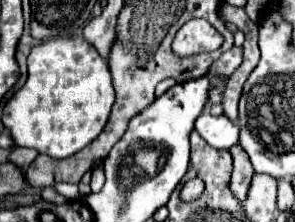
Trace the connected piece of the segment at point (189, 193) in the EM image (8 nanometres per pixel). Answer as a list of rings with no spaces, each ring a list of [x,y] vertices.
[[[194,178],[194,180],[188,180],[188,182],[184,182],[184,186],[182,186],[180,198],[182,198],[184,202],[196,200],[196,198],[198,198],[198,194],[202,194],[202,190],[204,190],[204,184],[202,184],[202,180],[198,180],[198,178]]]

